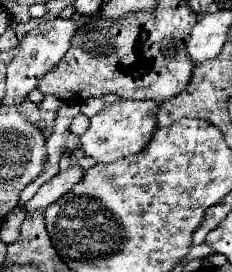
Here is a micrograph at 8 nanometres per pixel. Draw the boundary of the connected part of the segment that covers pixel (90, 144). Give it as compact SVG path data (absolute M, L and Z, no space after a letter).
M121 99L117 103L105 105L95 117L91 117L89 129L81 135L81 149L85 157L95 159L97 163L111 163L115 159L139 153L157 129L157 109L155 101L131 101Z

